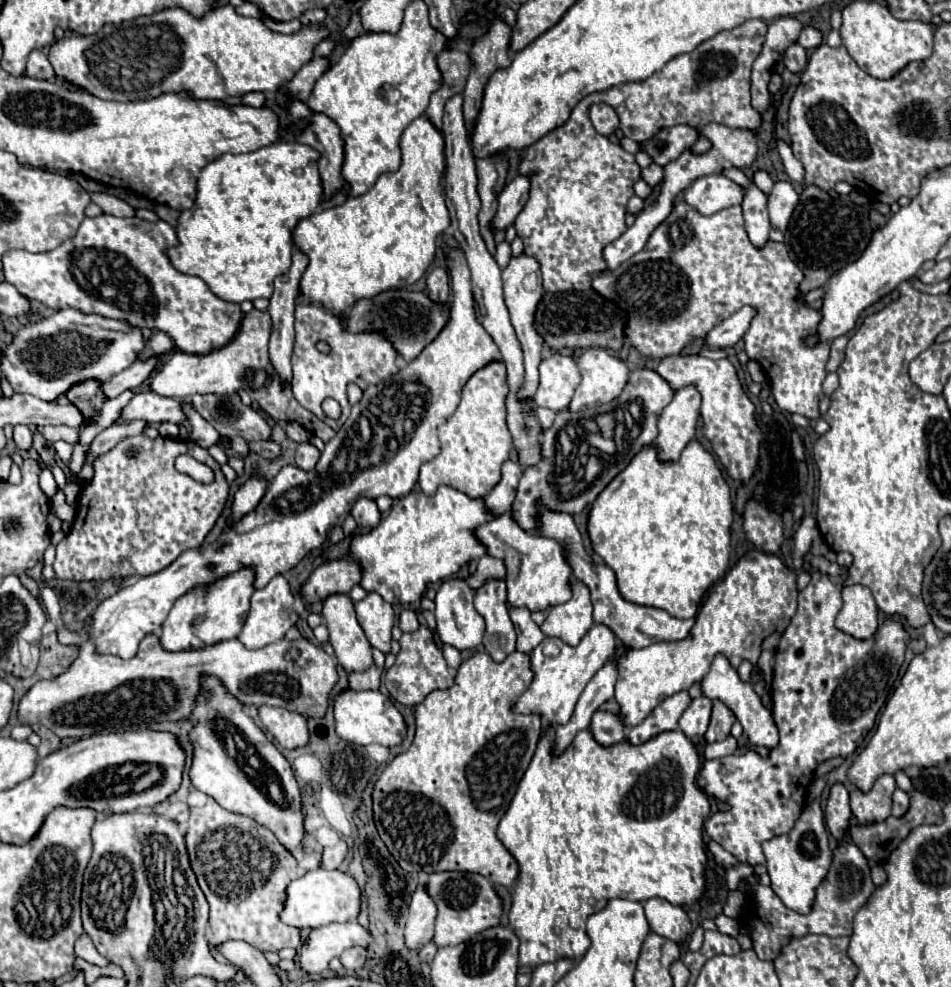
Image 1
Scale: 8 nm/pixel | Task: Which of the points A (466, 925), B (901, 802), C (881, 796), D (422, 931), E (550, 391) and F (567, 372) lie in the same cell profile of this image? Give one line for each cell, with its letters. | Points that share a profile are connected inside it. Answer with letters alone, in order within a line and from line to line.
A
B
C
D
E F

